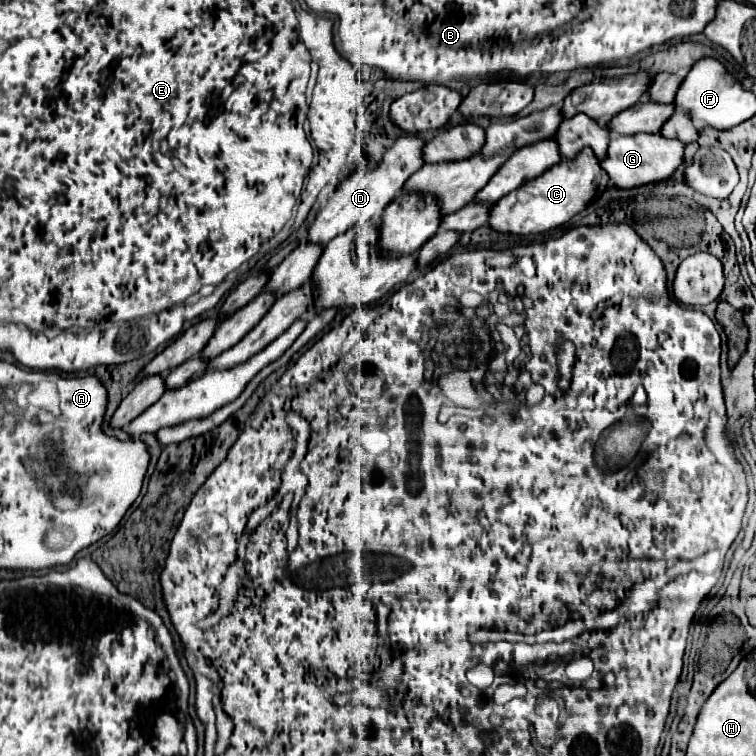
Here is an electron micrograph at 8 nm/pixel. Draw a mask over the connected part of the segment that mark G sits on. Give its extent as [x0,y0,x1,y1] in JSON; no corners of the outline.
[600,135,684,189]

